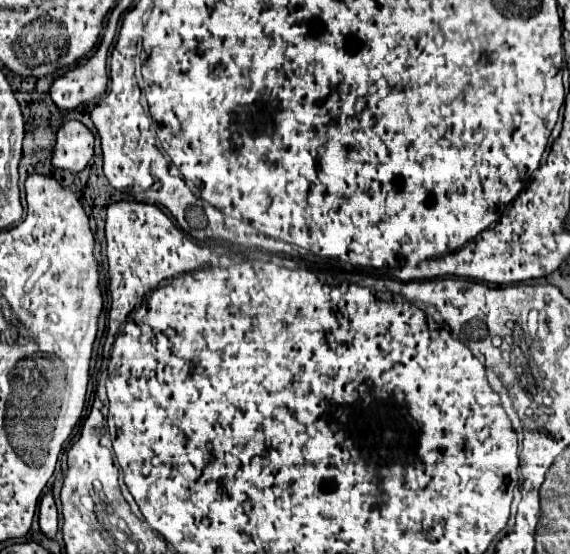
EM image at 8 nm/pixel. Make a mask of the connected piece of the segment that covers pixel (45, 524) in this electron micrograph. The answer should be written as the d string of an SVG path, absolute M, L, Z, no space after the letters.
M49 490L41 500L39 526L45 536L55 538L55 534L57 534L57 506L55 506L55 498L53 498L53 490Z

